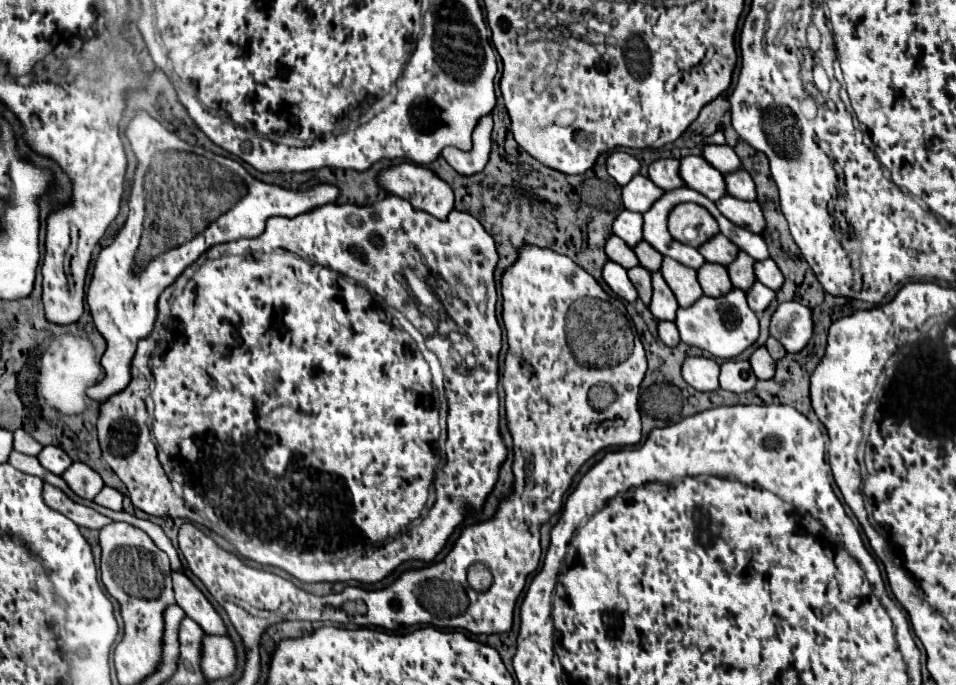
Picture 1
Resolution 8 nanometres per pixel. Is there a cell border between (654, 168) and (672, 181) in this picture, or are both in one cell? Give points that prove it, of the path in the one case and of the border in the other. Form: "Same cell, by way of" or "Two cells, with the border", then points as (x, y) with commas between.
Same cell, by way of (659, 179)

